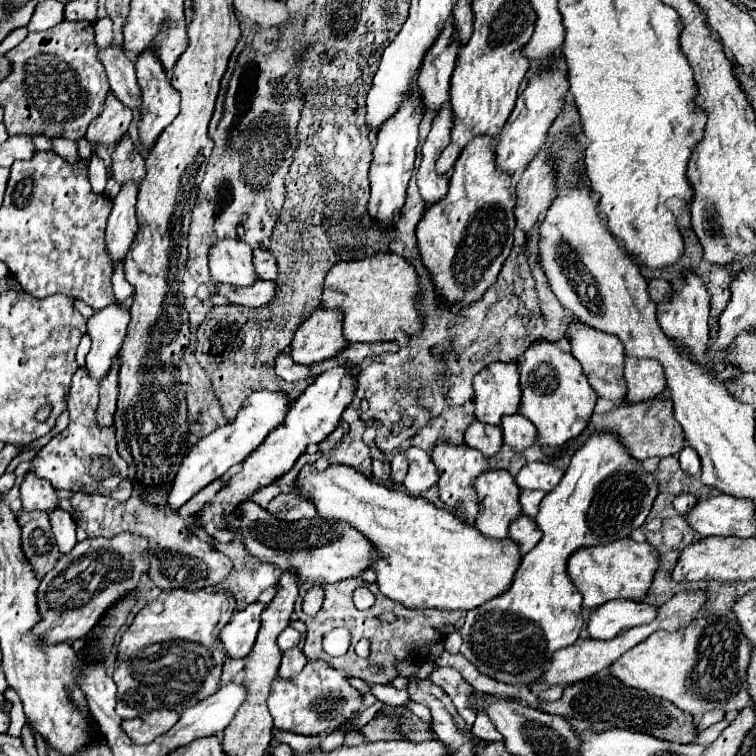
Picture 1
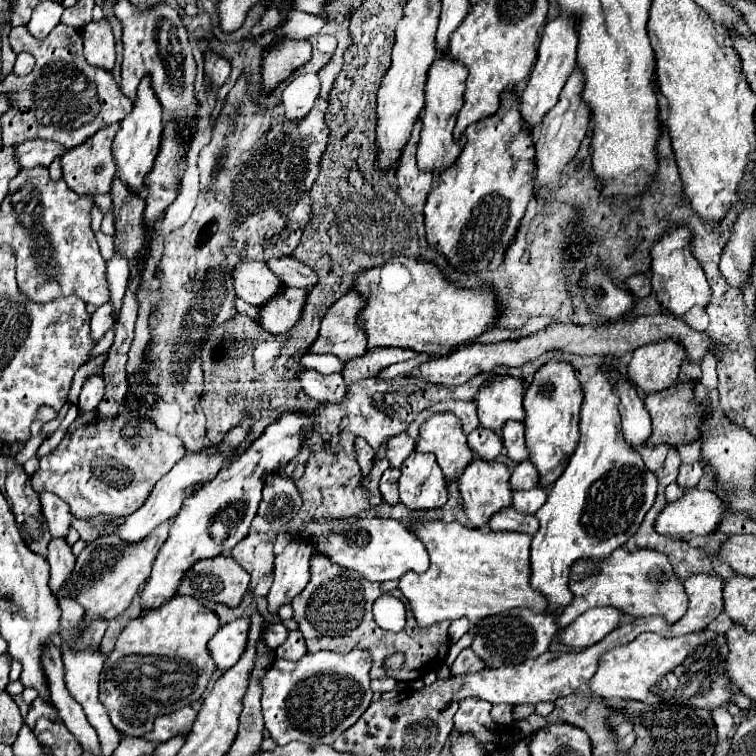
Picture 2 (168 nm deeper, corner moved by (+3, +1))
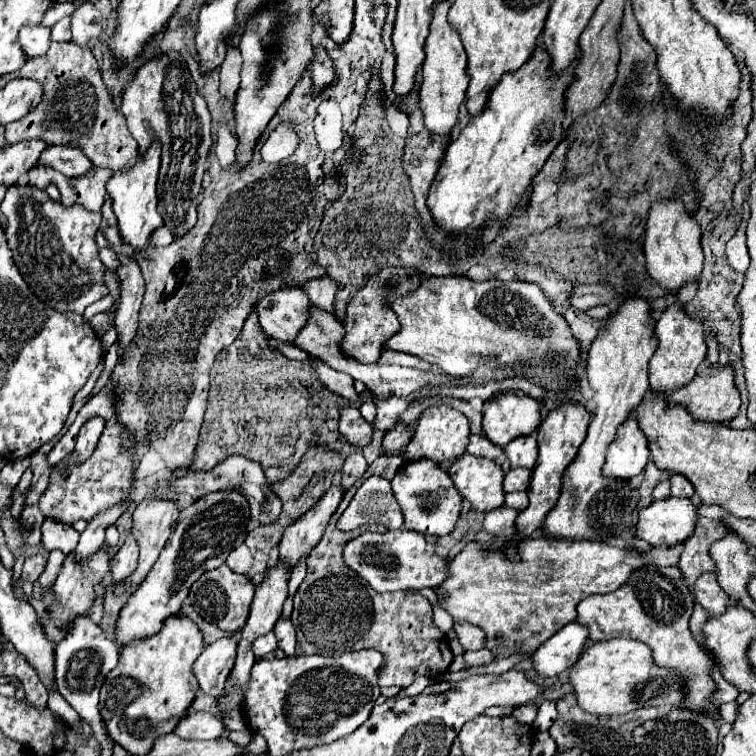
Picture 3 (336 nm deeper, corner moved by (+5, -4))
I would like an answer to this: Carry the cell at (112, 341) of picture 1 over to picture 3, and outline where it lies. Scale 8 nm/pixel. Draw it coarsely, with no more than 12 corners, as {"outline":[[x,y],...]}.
{"outline":[[92,417],[76,439],[74,453],[84,463],[96,449],[104,429],[102,417]]}

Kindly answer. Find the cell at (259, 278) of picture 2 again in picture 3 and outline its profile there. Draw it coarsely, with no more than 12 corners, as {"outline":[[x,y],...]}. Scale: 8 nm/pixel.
{"outline":[[300,287],[264,295],[256,309],[266,335],[294,345],[310,319]]}

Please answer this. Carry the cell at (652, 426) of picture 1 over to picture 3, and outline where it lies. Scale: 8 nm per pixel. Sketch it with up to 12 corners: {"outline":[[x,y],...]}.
{"outline":[[704,367],[676,389],[698,421],[738,415],[734,369]]}

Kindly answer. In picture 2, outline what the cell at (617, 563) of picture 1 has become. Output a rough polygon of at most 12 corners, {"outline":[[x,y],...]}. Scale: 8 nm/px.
{"outline":[[668,556],[580,558],[560,629],[596,606],[676,622],[688,606]]}

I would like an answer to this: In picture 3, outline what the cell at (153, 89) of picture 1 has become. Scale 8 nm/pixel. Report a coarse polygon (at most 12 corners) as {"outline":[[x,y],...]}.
{"outline":[[160,143],[106,191],[126,245],[144,253],[156,211]]}

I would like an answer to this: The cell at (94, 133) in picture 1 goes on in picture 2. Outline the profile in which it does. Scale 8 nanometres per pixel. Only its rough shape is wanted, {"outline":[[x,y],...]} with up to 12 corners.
{"outline":[[116,126],[62,156],[62,178],[78,194],[110,192]]}

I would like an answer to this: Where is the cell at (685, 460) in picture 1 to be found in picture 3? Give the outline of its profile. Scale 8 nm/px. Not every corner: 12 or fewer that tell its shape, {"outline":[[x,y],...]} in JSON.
{"outline":[[670,477],[674,497],[694,497],[686,477]]}

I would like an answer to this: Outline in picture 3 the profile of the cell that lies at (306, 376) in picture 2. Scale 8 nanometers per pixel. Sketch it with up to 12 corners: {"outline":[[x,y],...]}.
{"outline":[[348,407],[340,417],[340,433],[350,445],[372,443],[372,425],[358,409]]}

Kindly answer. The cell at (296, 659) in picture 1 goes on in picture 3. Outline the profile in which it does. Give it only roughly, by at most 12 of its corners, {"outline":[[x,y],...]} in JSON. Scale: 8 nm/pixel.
{"outline":[[280,617],[272,631],[286,655],[294,655],[296,633]]}

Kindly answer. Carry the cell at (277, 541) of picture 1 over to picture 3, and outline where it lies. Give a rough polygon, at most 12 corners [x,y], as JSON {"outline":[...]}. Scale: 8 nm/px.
{"outline":[[362,533],[344,561],[376,593],[448,575],[422,533]]}

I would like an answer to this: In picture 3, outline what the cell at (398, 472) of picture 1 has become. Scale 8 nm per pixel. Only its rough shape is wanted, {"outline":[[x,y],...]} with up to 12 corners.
{"outline":[[398,421],[382,441],[382,447],[400,449],[412,439],[412,427]]}

